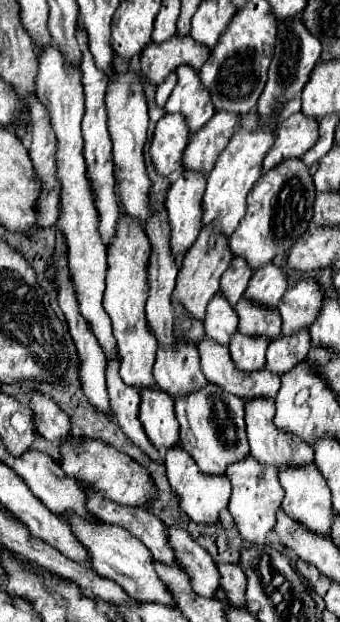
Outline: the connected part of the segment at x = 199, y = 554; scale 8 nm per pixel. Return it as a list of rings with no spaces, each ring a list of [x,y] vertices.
[[[166,526],[166,534],[176,562],[188,574],[196,594],[214,598],[220,586],[220,578],[212,556],[198,542],[194,542],[186,530],[178,526]]]

